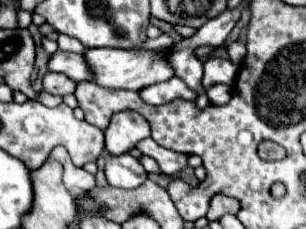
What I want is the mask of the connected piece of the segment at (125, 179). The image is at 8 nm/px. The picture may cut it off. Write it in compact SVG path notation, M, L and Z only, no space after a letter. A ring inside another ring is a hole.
M131 154L111 156L105 164L105 176L111 186L123 188L123 190L135 190L143 186L147 180L147 172L143 164Z

